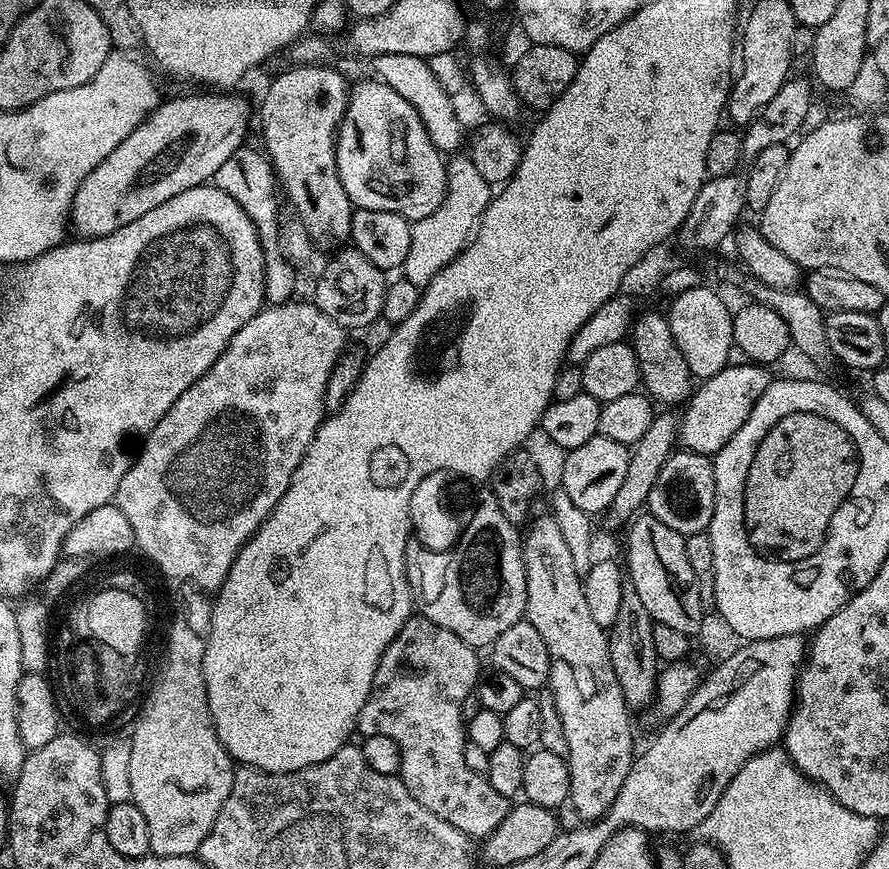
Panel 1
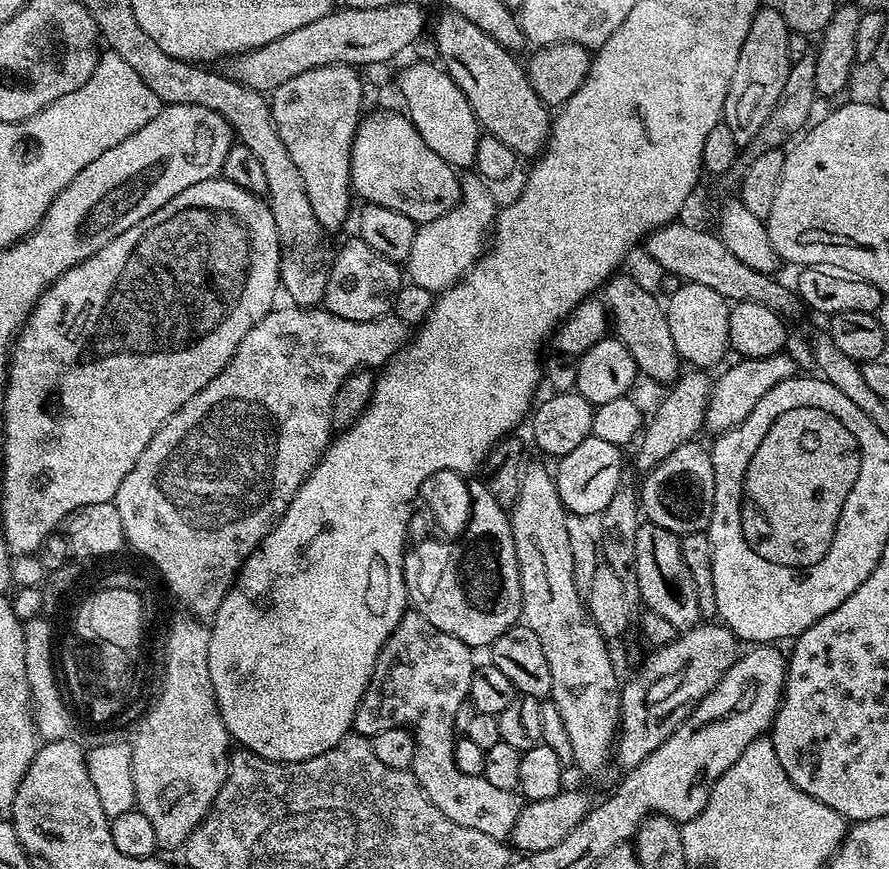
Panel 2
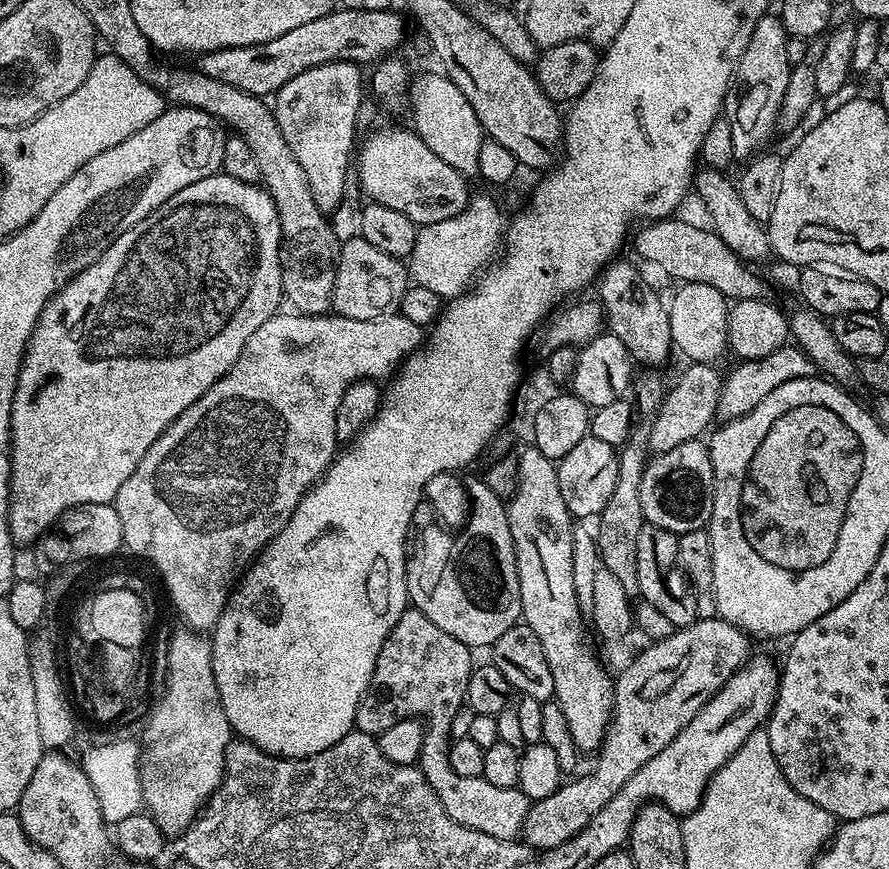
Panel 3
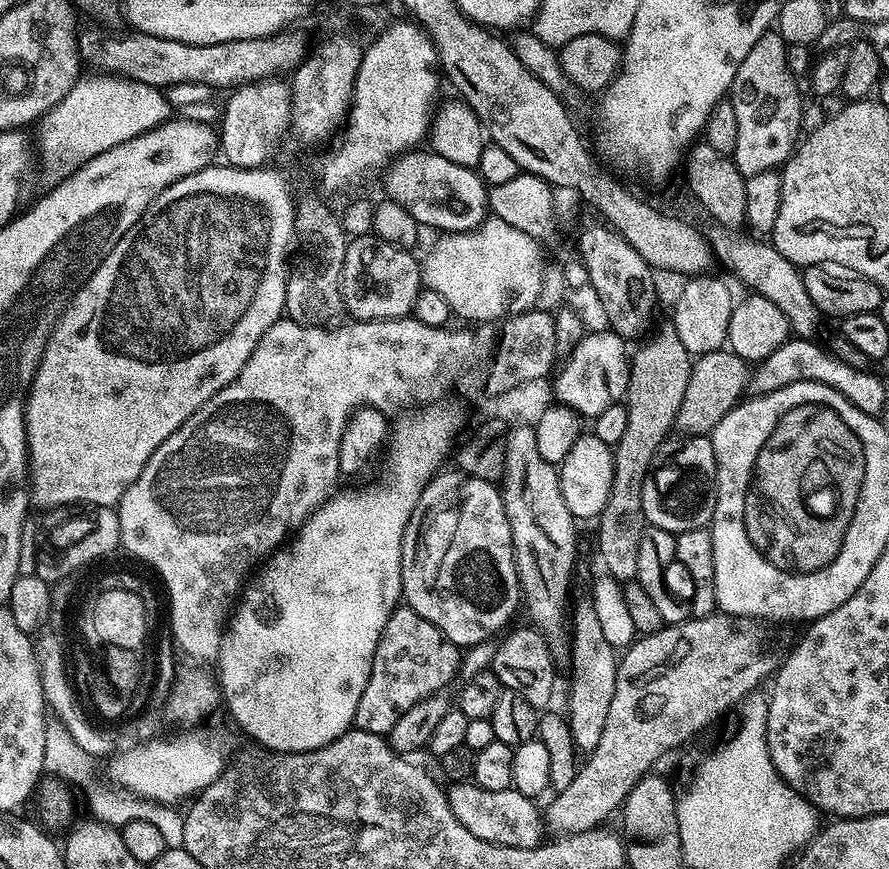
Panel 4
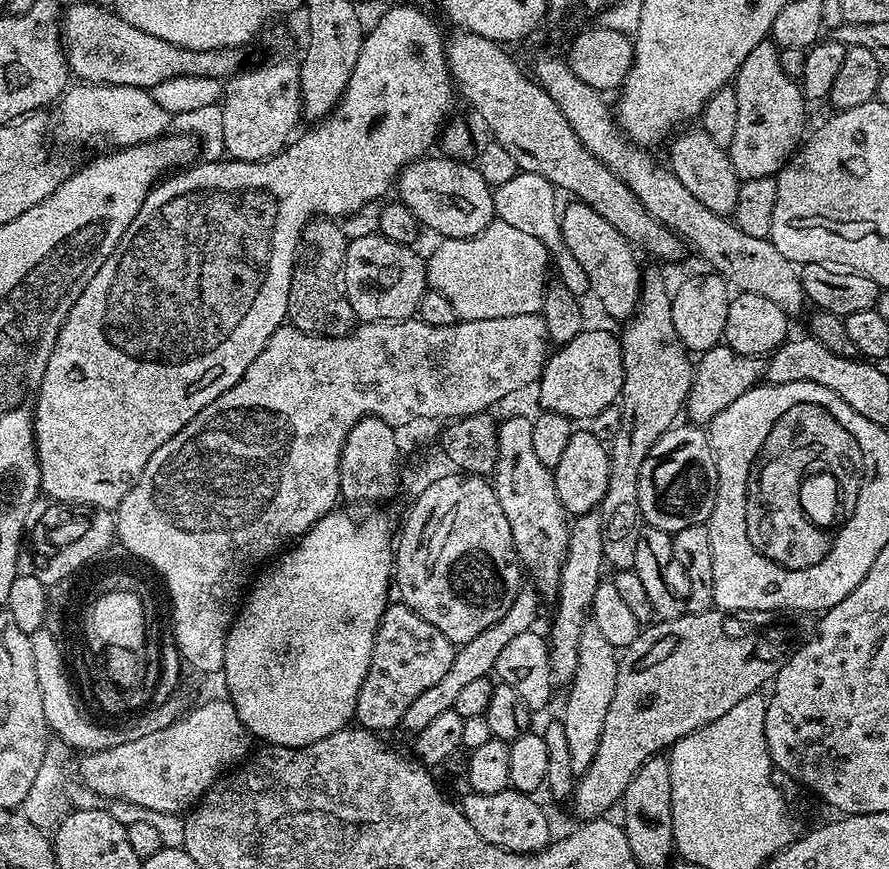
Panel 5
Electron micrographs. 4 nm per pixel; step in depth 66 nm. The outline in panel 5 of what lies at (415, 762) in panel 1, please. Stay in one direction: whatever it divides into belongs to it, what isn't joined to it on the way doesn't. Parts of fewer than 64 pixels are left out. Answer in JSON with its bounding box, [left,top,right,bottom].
[354,602,553,852]

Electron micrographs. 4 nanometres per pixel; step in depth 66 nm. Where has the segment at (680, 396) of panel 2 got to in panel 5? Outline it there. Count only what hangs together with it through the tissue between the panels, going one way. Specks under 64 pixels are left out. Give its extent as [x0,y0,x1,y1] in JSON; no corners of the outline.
[686,342,766,426]

